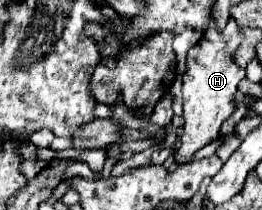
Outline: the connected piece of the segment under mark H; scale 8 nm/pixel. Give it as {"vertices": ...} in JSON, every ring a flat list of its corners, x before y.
{"vertices":[[210,17,210,27,202,41,190,49,186,57,188,71,184,75,182,85,182,105,184,105,184,133,180,137,180,147,174,155,178,165,190,163,194,153,204,145,216,141,220,137,222,123,234,113,234,97,238,93,238,83,246,77,246,71,232,63,230,53,238,47,242,33,238,33,238,25,234,19,228,19,228,25,222,33,216,31,216,23]]}

